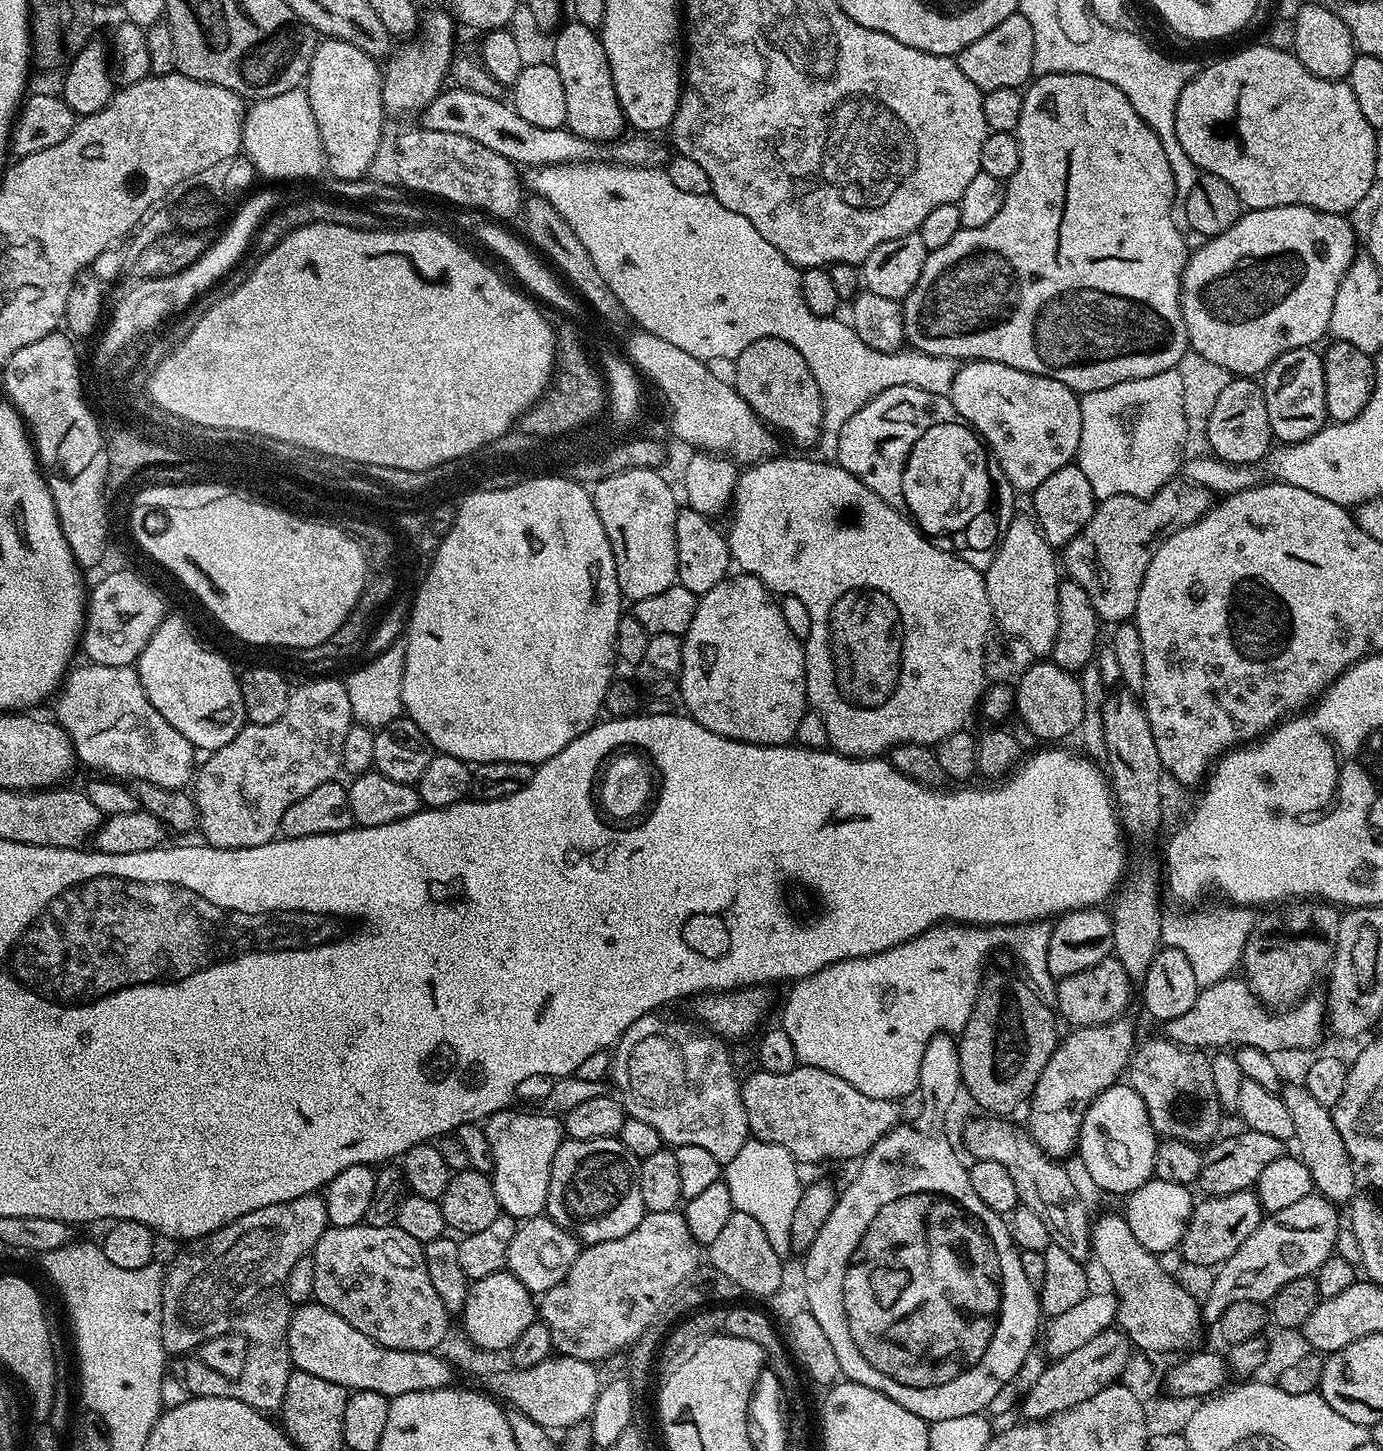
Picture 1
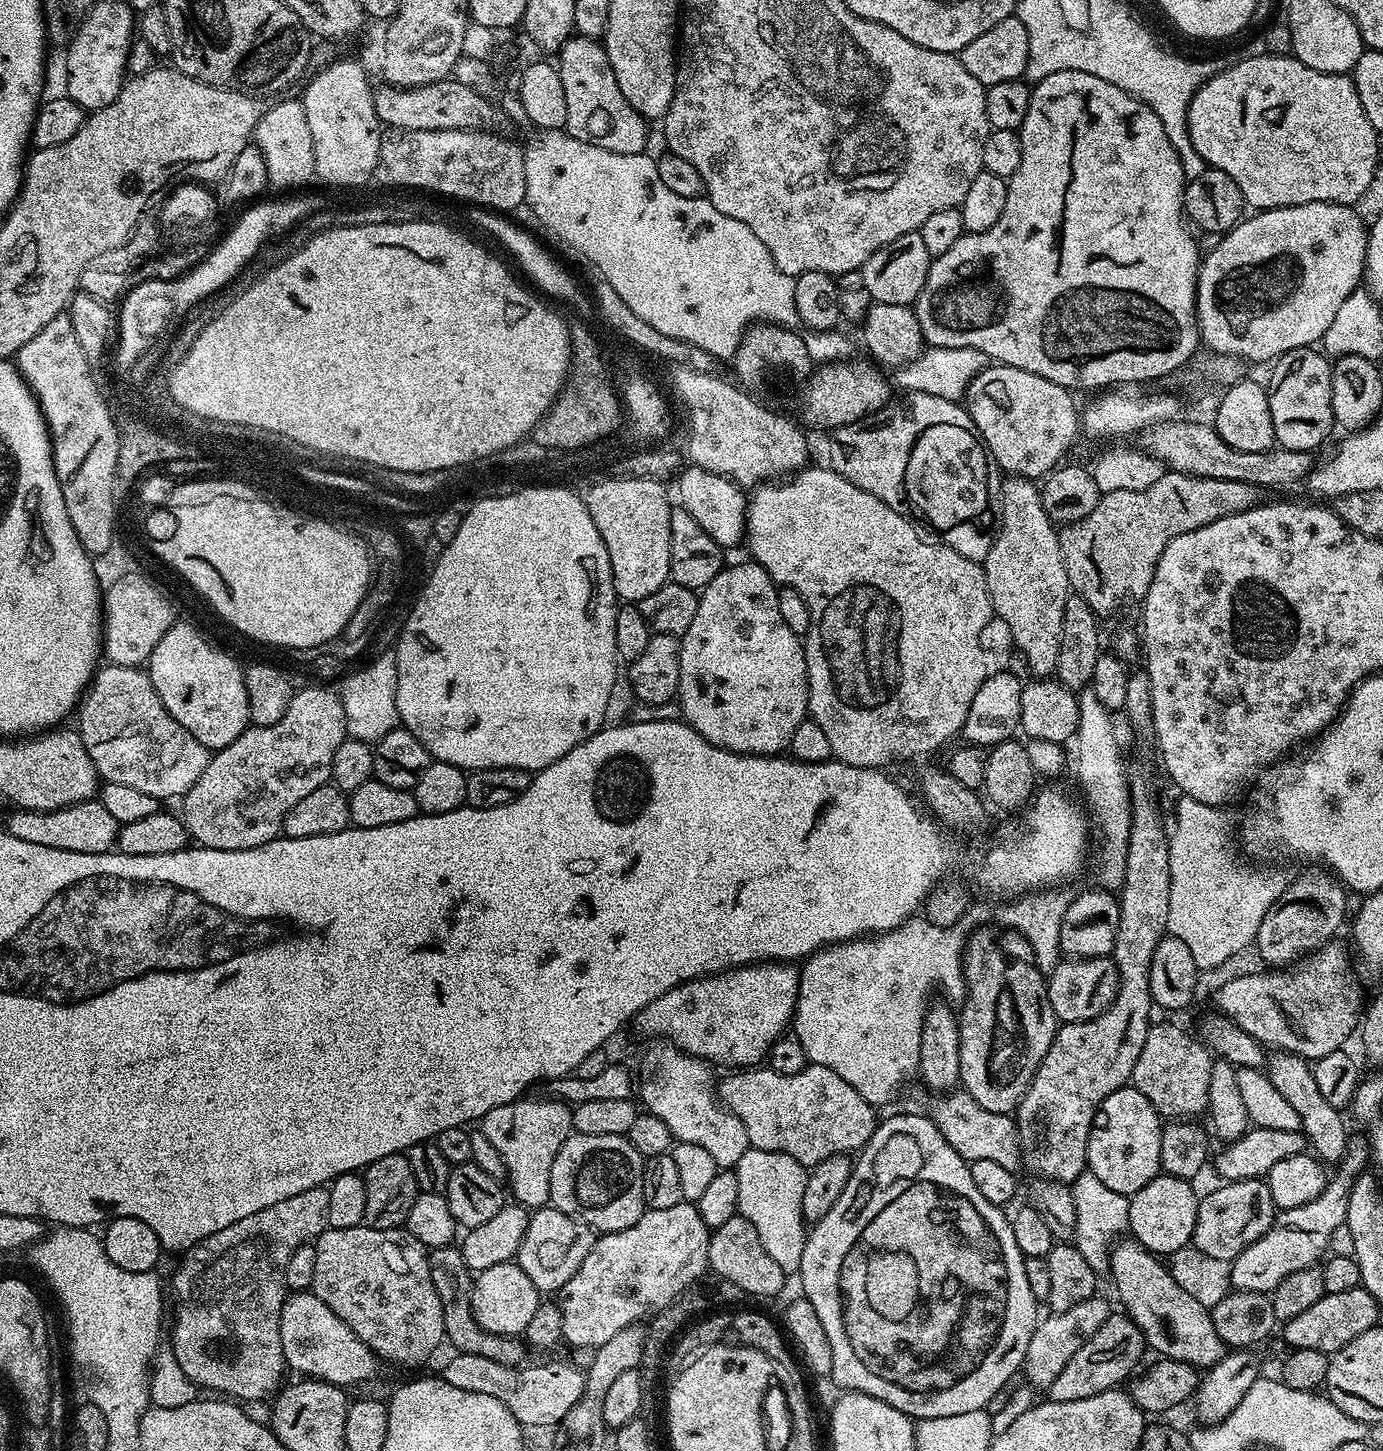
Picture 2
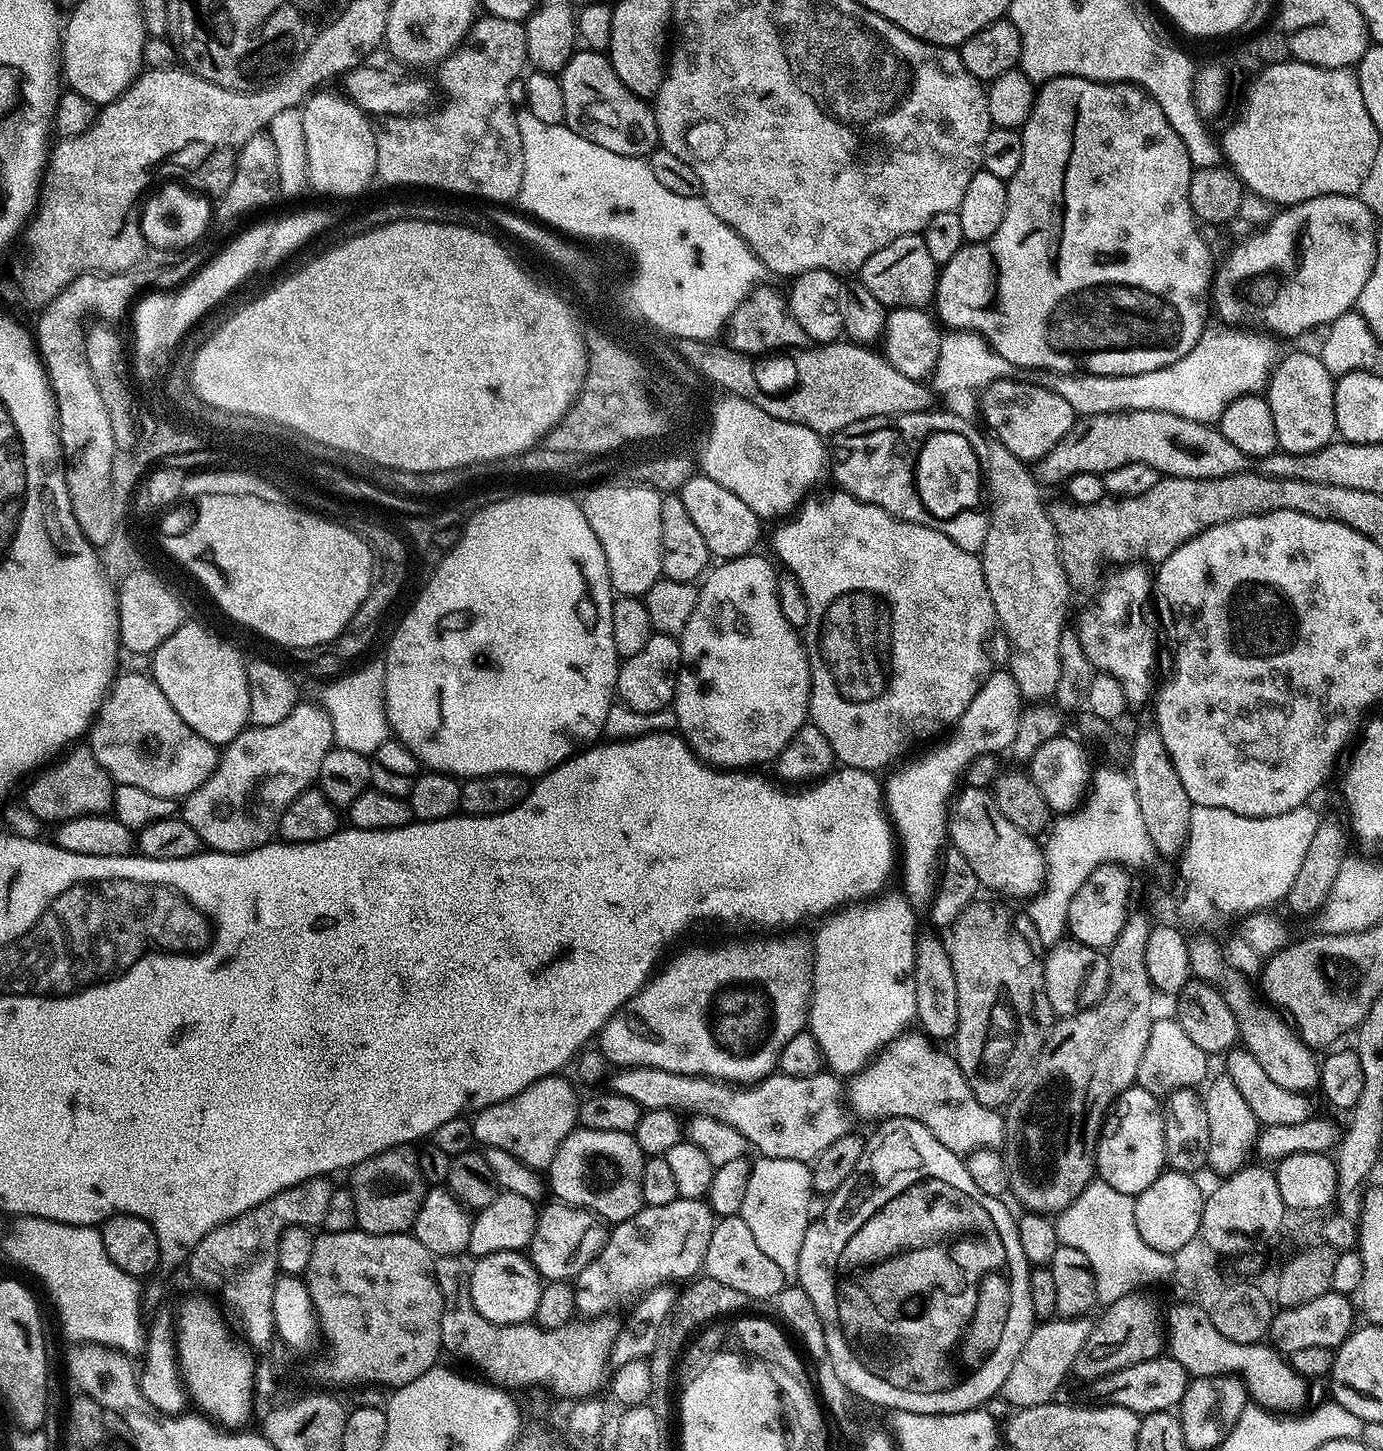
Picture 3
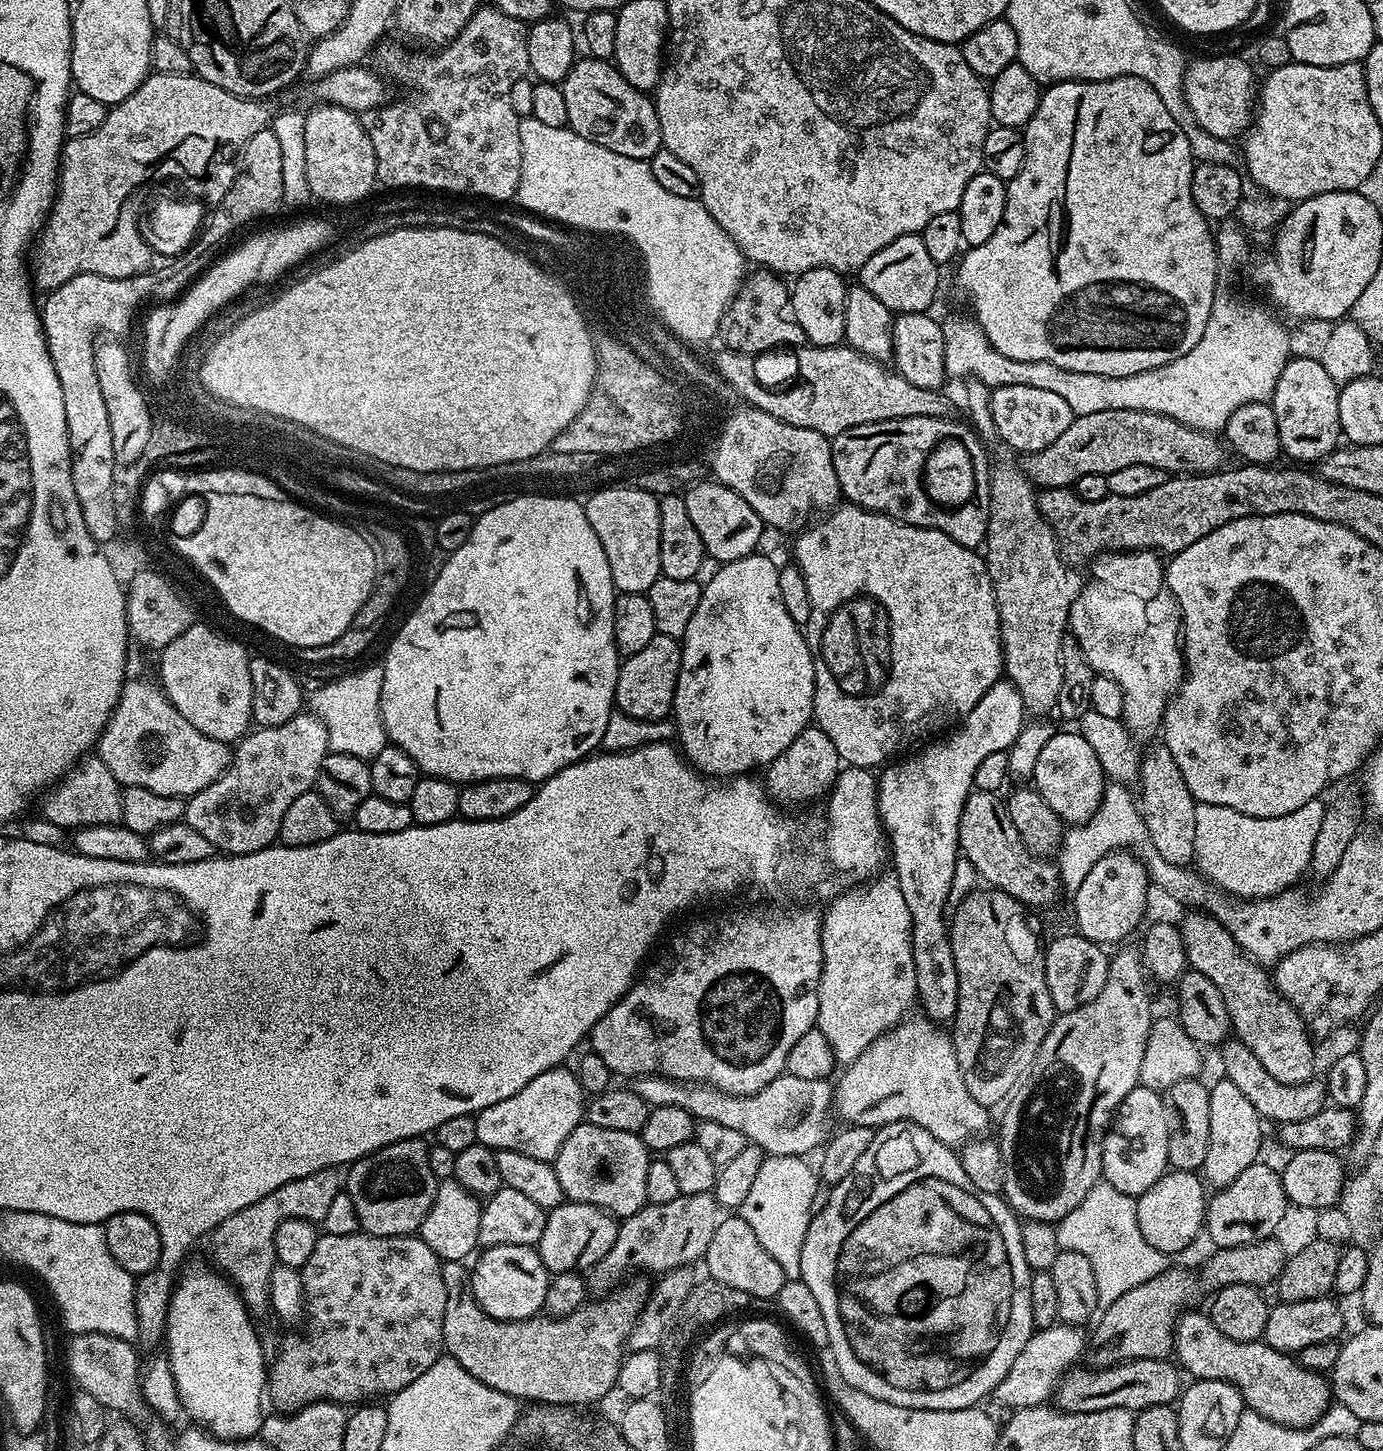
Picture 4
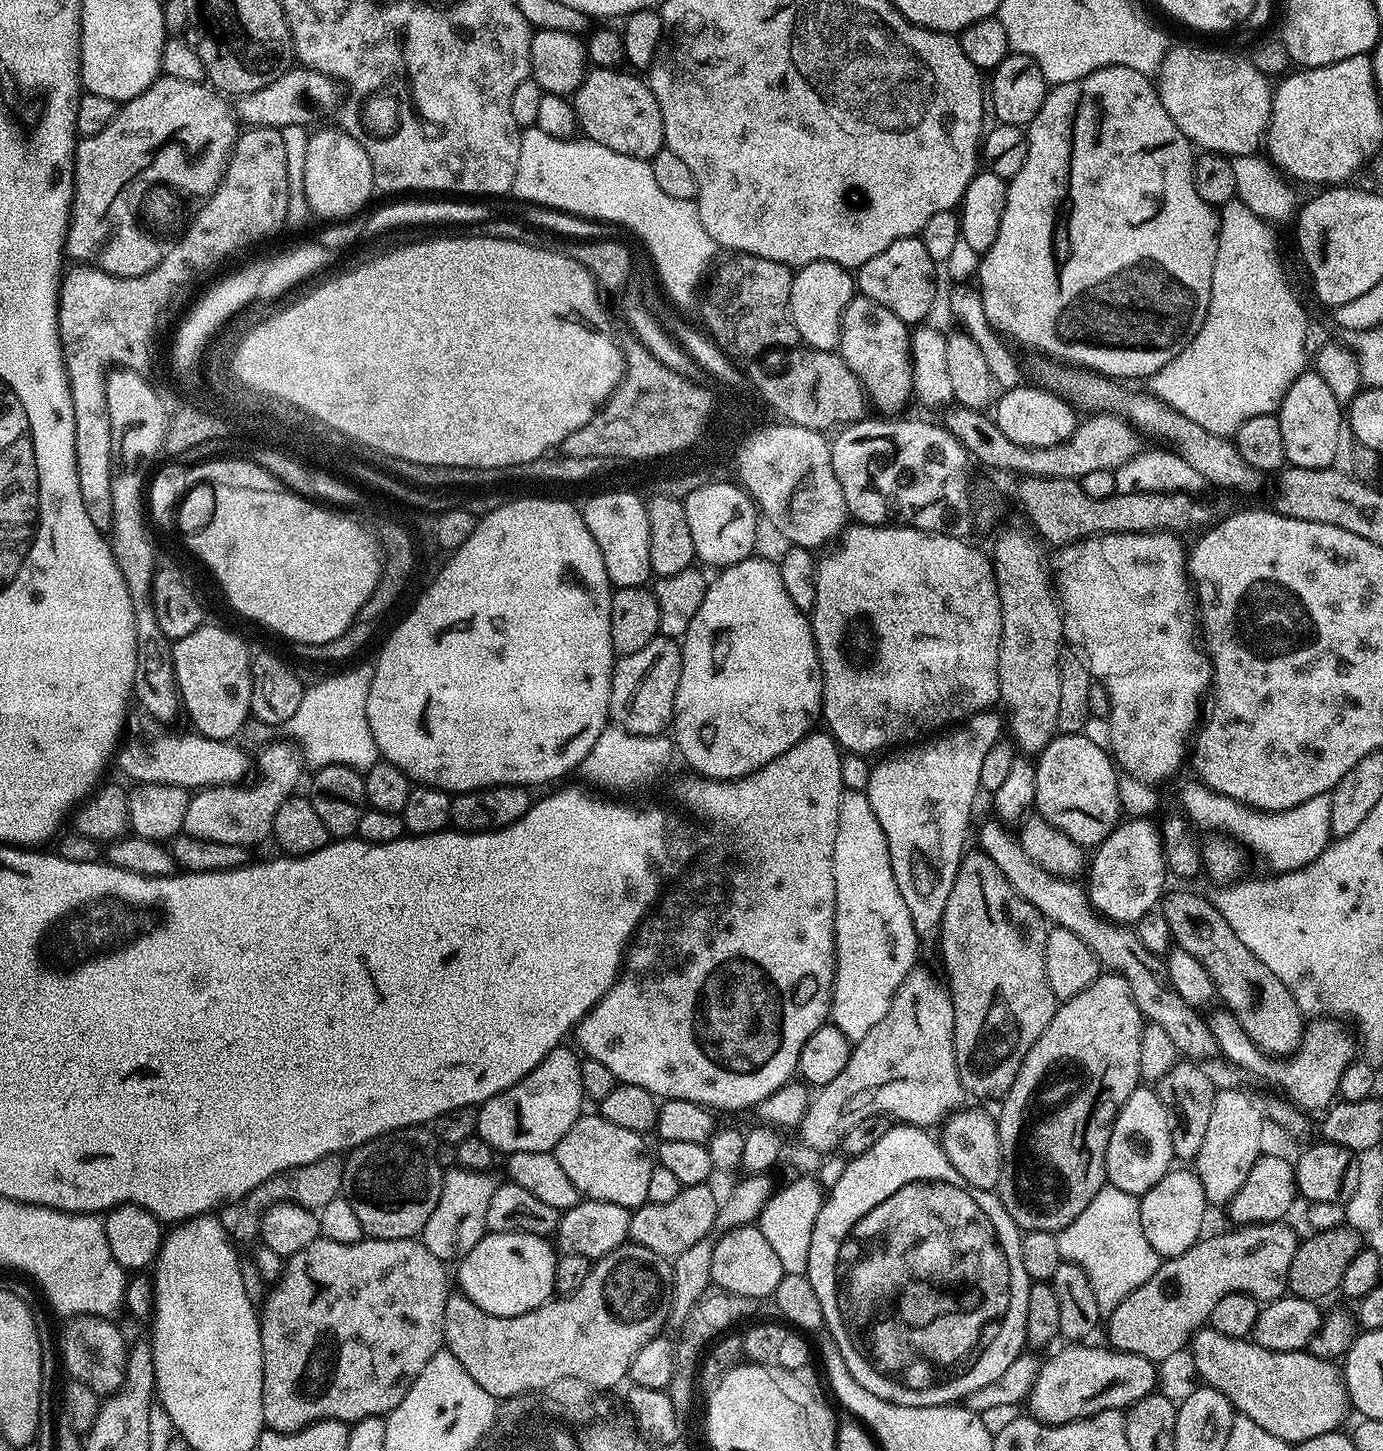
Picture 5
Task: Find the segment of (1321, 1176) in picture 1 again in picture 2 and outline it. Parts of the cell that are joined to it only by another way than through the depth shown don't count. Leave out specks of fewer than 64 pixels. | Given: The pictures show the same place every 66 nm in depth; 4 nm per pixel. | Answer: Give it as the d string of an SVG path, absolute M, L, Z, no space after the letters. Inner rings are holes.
M1272 1054L1266 1060L1266 1075L1274 1082L1274 1090L1294 1106L1300 1119L1300 1127L1306 1137L1306 1144L1317 1160L1328 1166L1336 1166L1348 1148L1350 1134L1344 1129L1341 1109L1330 1106L1322 1094L1318 1094L1318 1086L1314 1082L1314 1074L1309 1061L1295 1054Z

